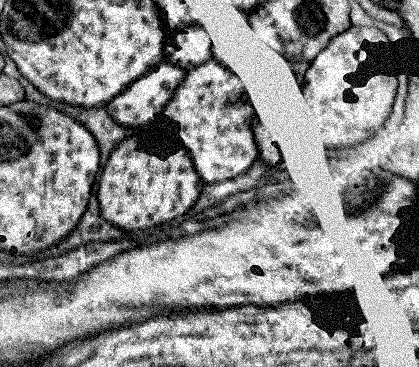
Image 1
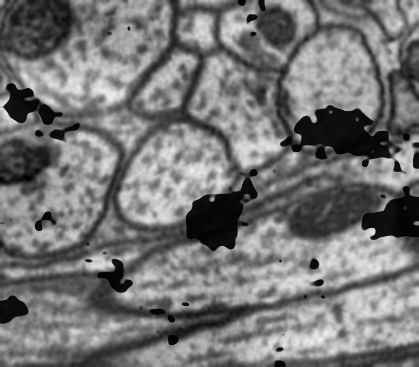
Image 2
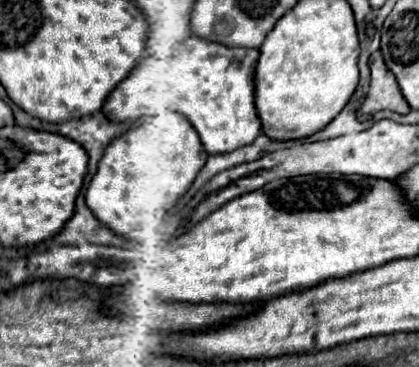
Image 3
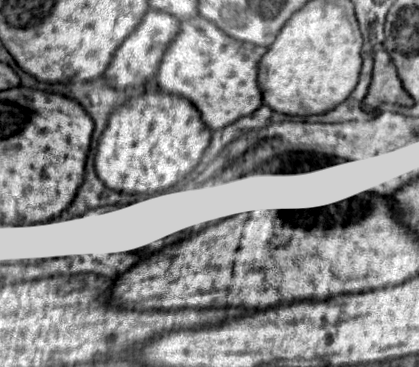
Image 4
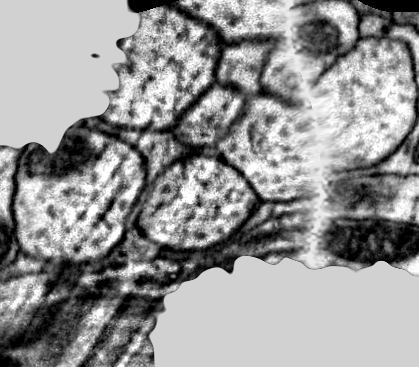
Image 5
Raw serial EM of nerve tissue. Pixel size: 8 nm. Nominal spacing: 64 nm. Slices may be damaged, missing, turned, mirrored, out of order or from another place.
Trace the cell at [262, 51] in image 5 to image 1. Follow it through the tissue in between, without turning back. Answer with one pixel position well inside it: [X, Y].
[190, 47]

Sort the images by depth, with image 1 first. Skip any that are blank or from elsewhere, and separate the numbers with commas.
1, 2, 4, 3, 5

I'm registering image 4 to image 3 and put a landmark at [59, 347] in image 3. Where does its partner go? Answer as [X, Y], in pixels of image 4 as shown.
[88, 328]

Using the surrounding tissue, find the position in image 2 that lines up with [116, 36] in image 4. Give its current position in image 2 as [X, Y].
[146, 62]

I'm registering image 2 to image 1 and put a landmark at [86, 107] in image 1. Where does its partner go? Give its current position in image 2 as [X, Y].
[100, 114]

